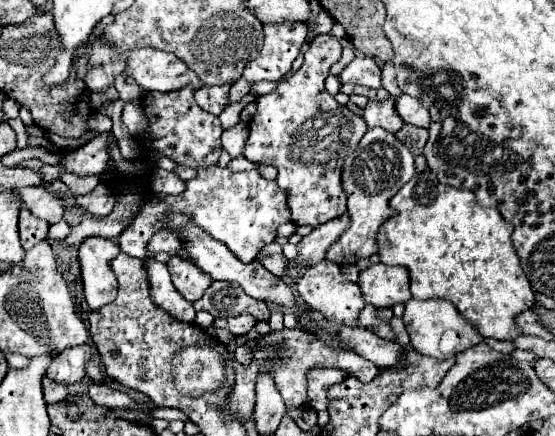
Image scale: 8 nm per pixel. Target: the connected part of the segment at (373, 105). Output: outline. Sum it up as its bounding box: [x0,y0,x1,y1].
[362,97,404,133]

